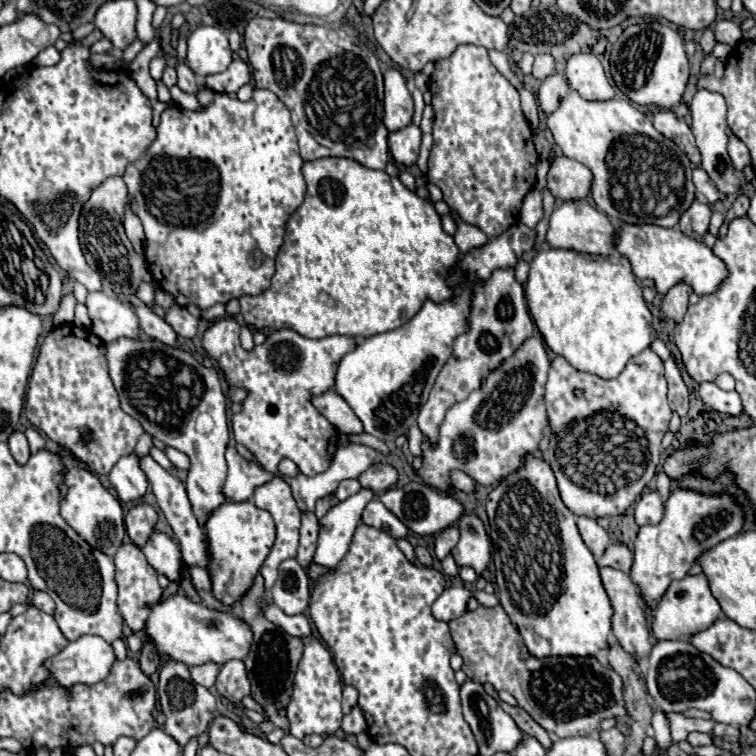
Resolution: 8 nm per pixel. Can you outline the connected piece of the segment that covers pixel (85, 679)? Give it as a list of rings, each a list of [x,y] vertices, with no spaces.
[[[82,636],[46,660],[50,676],[60,686],[96,684],[108,676],[112,664],[112,646],[100,636]]]

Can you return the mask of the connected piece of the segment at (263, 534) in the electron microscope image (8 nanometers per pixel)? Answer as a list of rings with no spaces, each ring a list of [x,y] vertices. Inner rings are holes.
[[[224,502],[210,512],[206,524],[206,544],[210,548],[210,564],[206,566],[212,592],[224,606],[234,606],[254,584],[266,556],[274,546],[274,520],[266,510],[256,508],[254,502]]]

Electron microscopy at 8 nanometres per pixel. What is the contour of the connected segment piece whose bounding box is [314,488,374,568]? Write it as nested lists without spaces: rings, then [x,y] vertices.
[[[362,488],[354,496],[328,510],[328,514],[320,520],[320,536],[314,562],[332,568],[342,560],[342,556],[346,556],[354,530],[362,520],[362,512],[372,500],[374,492],[370,492],[370,488]]]

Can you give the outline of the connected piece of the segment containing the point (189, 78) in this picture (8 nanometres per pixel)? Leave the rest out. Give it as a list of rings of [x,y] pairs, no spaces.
[[[178,62],[176,70],[178,70],[178,88],[186,94],[198,94],[198,82],[194,72],[184,62]]]

